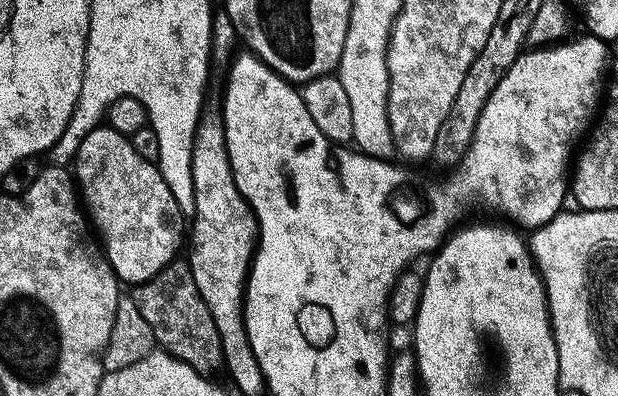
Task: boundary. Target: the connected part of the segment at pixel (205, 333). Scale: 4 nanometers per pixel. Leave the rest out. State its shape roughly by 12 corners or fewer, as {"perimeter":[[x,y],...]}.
{"perimeter":[[191,263],[130,298],[163,351],[209,378],[222,338]]}

